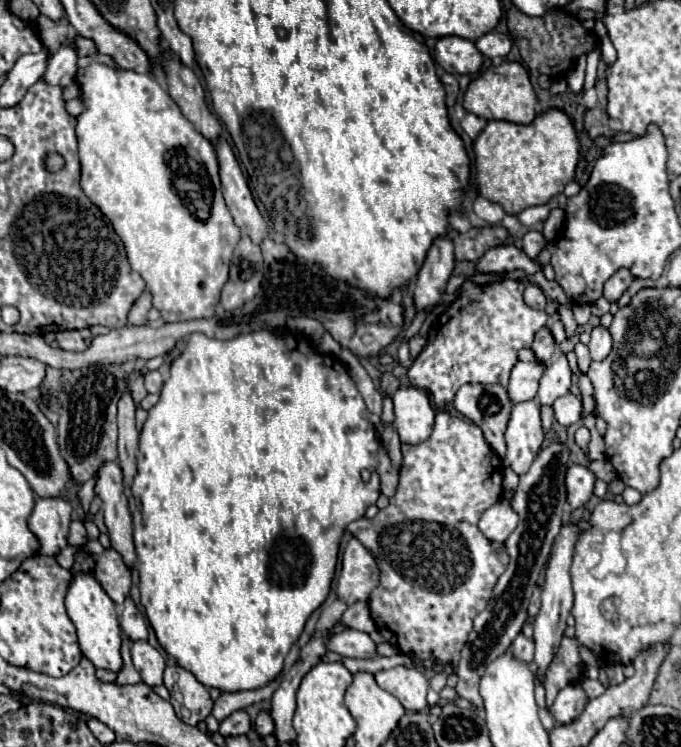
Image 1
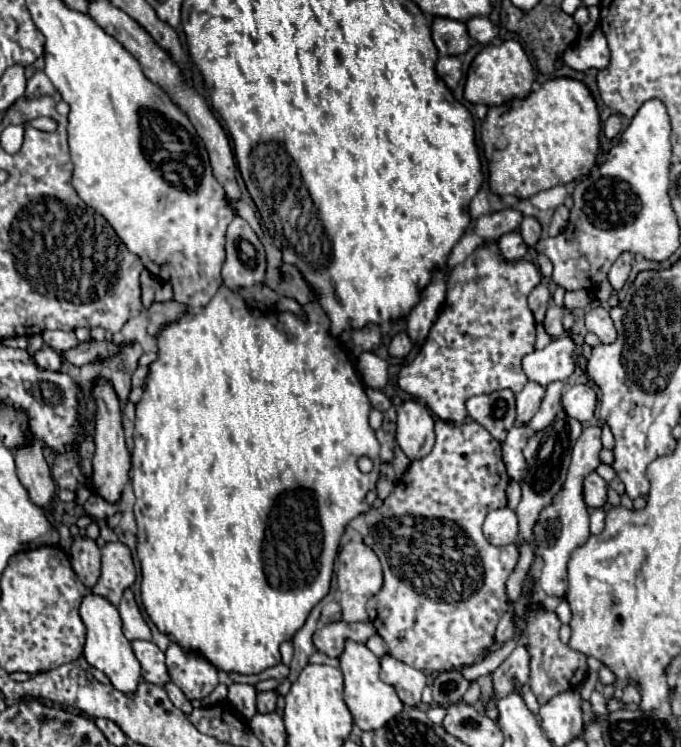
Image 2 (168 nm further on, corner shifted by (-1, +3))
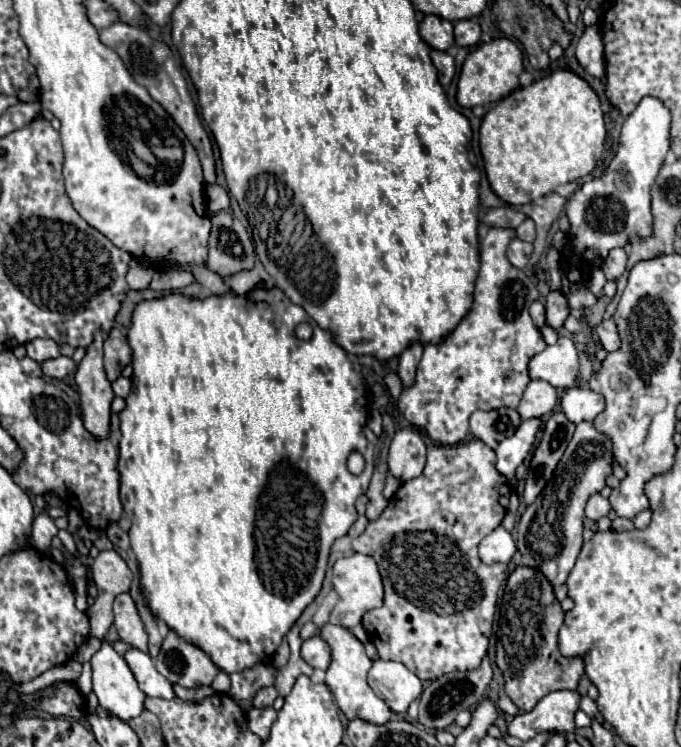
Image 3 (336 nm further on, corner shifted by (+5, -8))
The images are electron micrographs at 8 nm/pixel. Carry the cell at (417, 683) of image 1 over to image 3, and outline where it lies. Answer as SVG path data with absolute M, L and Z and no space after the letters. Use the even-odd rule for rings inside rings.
M376 660L368 684L396 714L406 714L408 706L422 694L422 682L400 662Z

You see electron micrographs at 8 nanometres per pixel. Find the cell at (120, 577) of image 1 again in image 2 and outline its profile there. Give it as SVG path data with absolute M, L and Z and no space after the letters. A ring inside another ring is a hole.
M120 541L106 543L100 549L100 553L102 553L102 575L98 583L92 587L92 593L104 597L116 607L122 599L124 589L130 587L136 579L132 553Z

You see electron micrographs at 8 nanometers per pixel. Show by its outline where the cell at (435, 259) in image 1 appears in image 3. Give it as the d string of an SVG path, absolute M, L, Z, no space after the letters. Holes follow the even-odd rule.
M412 342L412 344L400 354L398 374L400 374L404 386L410 386L412 380L414 380L414 376L416 376L416 364L420 362L422 350L424 350L424 346L422 346L420 342Z

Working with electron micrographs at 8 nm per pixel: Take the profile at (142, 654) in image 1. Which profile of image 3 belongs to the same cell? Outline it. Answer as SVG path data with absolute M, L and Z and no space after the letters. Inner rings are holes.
M130 648L124 654L124 658L126 658L132 674L136 676L140 690L146 696L158 696L158 698L174 698L176 696L172 690L172 684L154 668L154 662L146 652Z

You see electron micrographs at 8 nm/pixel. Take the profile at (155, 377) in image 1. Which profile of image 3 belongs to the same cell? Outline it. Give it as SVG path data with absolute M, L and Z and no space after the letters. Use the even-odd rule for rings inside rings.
M120 376L118 380L114 380L114 382L112 382L112 390L114 390L114 394L116 394L116 396L126 398L126 396L130 394L130 390L132 390L132 380L130 380L130 378Z

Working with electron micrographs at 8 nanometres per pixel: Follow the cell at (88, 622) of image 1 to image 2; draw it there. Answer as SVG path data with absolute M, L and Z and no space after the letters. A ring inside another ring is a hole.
M88 593L82 599L80 615L82 615L82 621L86 625L86 645L84 645L83 657L86 657L86 661L92 667L100 669L118 691L132 697L138 689L138 683L142 681L140 663L138 663L138 659L130 647L130 641L122 633L122 621L120 621L118 609L114 605L110 605L104 597Z

